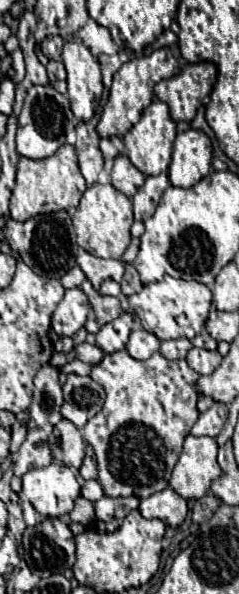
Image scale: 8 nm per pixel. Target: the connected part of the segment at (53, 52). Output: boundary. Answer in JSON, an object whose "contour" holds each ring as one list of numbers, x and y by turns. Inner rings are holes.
{"contour":[[54,35,54,37,48,37,44,43,42,43,42,53,48,57,48,59,62,59,62,47,64,47,66,39]]}

